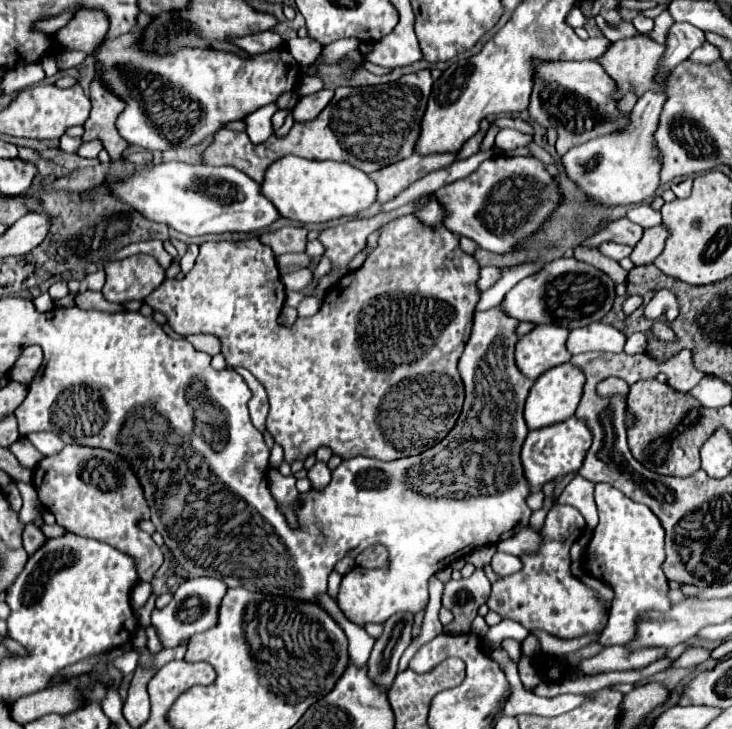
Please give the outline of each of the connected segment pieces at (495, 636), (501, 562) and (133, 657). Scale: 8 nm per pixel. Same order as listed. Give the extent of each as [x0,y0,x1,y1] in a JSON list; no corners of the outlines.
[[484,619,528,643],[492,553,522,577],[112,649,138,675]]

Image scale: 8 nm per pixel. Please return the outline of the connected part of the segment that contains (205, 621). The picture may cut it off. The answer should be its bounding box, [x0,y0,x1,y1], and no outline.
[152,577,226,647]

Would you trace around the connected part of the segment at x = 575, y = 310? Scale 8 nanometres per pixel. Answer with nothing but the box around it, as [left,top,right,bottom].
[502,257,616,329]

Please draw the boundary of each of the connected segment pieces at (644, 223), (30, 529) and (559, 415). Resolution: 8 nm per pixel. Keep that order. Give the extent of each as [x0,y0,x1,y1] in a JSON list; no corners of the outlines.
[[626,203,660,227],[24,525,46,555],[524,361,584,429]]

